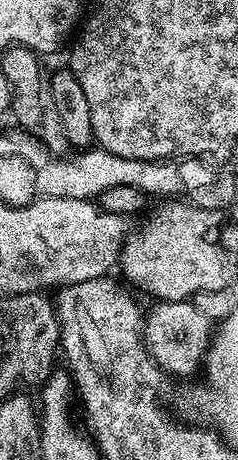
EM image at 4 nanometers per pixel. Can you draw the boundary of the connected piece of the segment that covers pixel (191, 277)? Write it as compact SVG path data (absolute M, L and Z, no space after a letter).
M166 201L163 203L166 204L143 225L140 231L131 230L127 234L126 242L122 244L120 271L126 274L126 279L132 286L139 287L142 291L147 291L152 297L151 300L161 301L163 303L180 303L200 293L203 287L210 287L210 247L206 247L206 243L202 243L202 227L206 227L206 223L210 223L210 211L200 211L197 207L192 207L185 201Z

